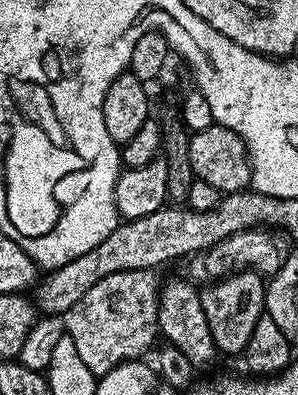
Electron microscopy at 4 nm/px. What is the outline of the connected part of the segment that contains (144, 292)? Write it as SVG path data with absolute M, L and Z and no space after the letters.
M151 269L115 271L115 275L99 279L99 283L64 314L68 340L94 375L111 371L124 361L144 358L153 340L158 340L157 296L161 285L157 276Z

